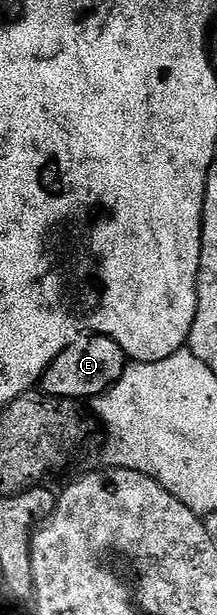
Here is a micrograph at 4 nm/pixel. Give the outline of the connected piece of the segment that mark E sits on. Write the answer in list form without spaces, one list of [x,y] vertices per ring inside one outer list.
[[[100,333],[79,337],[50,367],[40,378],[39,388],[46,395],[51,397],[61,397],[81,403],[87,402],[86,399],[101,397],[107,389],[114,387],[118,379],[122,379],[124,368],[130,364],[129,357],[124,354],[122,347],[110,337],[104,337]]]

